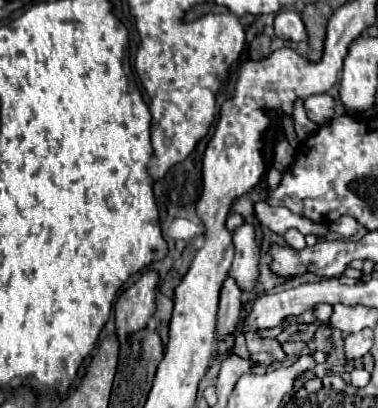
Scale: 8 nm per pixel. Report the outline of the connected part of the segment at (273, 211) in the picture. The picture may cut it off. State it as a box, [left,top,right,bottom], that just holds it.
[255,203,329,237]

